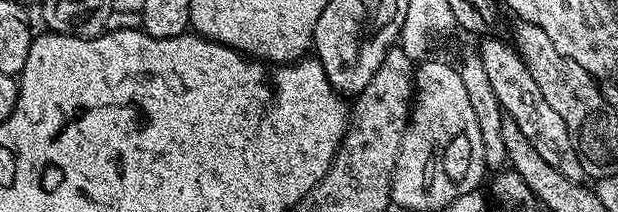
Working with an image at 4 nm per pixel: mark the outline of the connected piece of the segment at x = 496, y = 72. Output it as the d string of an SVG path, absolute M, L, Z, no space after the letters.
M483 37L482 47L477 47L476 52L480 60L484 60L488 80L496 91L505 117L512 119L516 128L520 128L520 132L528 136L532 148L536 148L536 152L540 152L540 156L544 156L544 160L548 160L548 164L552 164L556 172L564 172L564 176L582 182L584 178L582 165L576 156L576 148L572 148L572 140L568 136L568 128L564 128L564 120L560 120L560 115L548 105L548 100L540 96L540 88L536 88L536 80L532 80L532 72L528 72L522 55L513 45L506 43L505 46L500 39L494 37Z

